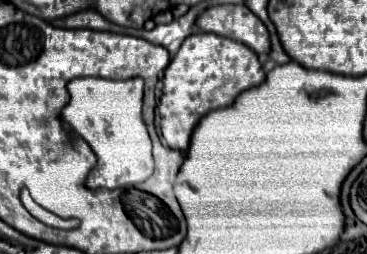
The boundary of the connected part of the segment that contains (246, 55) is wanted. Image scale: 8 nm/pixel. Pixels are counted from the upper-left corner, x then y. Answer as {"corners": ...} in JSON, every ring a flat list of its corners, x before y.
{"corners":[[208,32,188,36,164,74,164,90,158,112,162,116,162,134,174,150,188,150,190,136,200,118,216,108,226,108,234,98,266,80,258,56,244,44]]}

